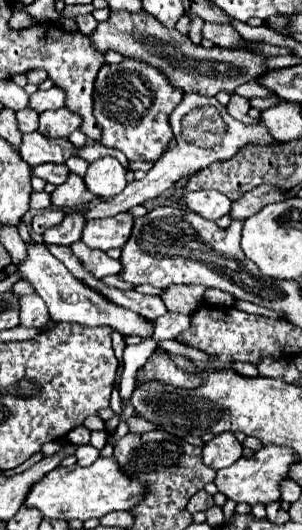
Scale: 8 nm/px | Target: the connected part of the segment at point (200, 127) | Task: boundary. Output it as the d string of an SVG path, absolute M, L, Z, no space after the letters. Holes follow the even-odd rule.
M185 94L181 104L173 110L169 122L171 122L177 146L173 150L167 150L155 162L155 166L147 172L147 176L143 180L133 180L131 184L127 184L127 188L121 194L109 196L109 198L93 198L87 212L85 212L87 218L107 218L107 216L115 216L119 212L127 212L129 208L133 208L137 204L143 204L147 200L153 200L159 194L163 194L165 190L171 190L171 186L183 174L193 174L197 170L203 170L217 160L227 160L239 148L243 148L247 144L273 144L275 142L271 138L271 134L265 130L265 126L261 126L261 124L247 126L247 124L235 120L233 116L229 116L229 124L227 124L225 106L221 106L215 98L209 98L209 96ZM207 138L211 138L211 144L209 144L211 148L205 148Z

